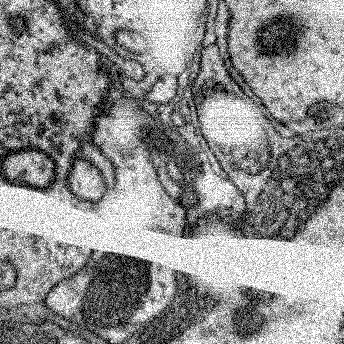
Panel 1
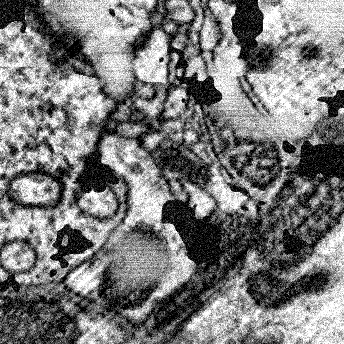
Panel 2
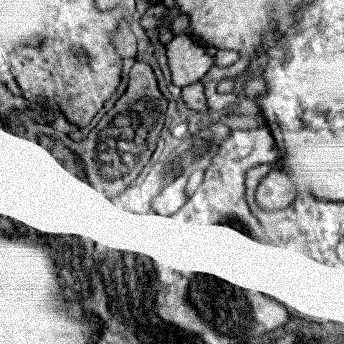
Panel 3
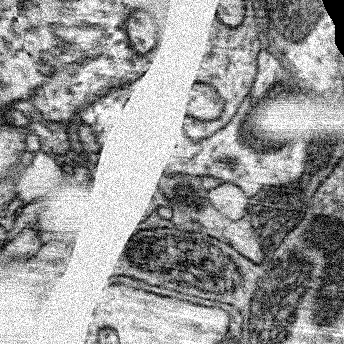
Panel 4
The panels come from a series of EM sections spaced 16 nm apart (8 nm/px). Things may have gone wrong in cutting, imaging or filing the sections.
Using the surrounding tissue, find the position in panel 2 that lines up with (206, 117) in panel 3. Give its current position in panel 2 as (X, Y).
(165, 126)

